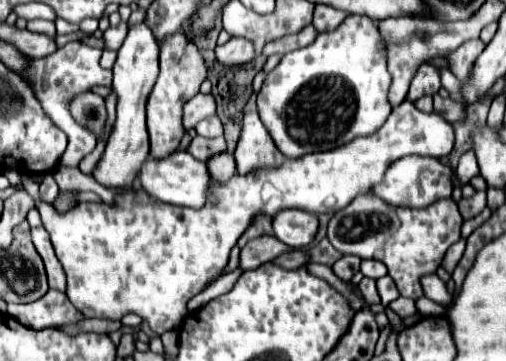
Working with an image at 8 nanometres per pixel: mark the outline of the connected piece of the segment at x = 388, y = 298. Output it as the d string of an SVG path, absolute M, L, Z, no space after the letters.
M383 276L383 278L377 280L377 290L379 290L379 296L381 296L383 306L387 306L387 304L393 302L395 298L399 298L399 290L397 290L395 282L393 282L389 276Z

